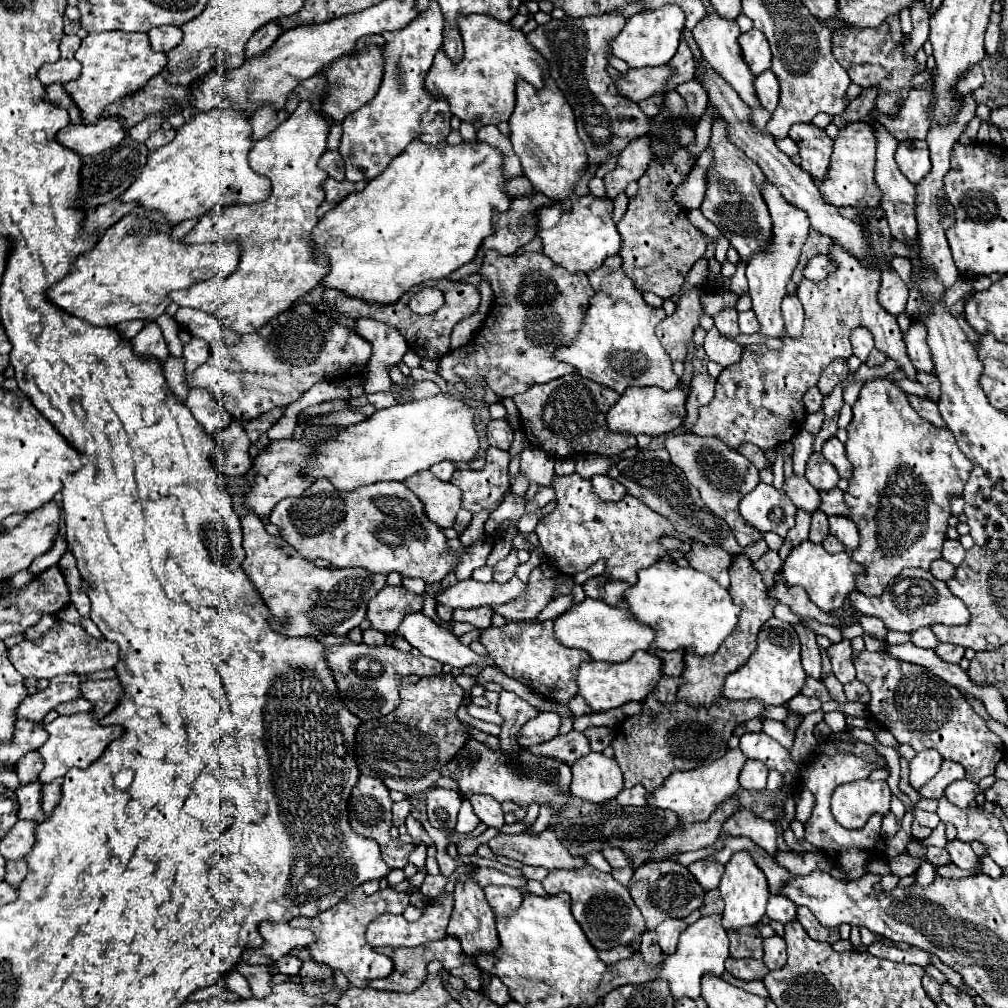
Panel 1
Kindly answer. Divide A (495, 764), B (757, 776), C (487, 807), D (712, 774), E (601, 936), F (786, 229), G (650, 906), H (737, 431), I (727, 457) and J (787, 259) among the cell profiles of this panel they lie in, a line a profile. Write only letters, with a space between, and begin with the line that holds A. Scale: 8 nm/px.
A
B
C
D
E
F J
G
H
I

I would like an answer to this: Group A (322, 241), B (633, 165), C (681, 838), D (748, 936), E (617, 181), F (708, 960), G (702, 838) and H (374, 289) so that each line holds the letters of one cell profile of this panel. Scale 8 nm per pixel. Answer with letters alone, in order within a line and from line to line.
A H
B E
C G
D
F

